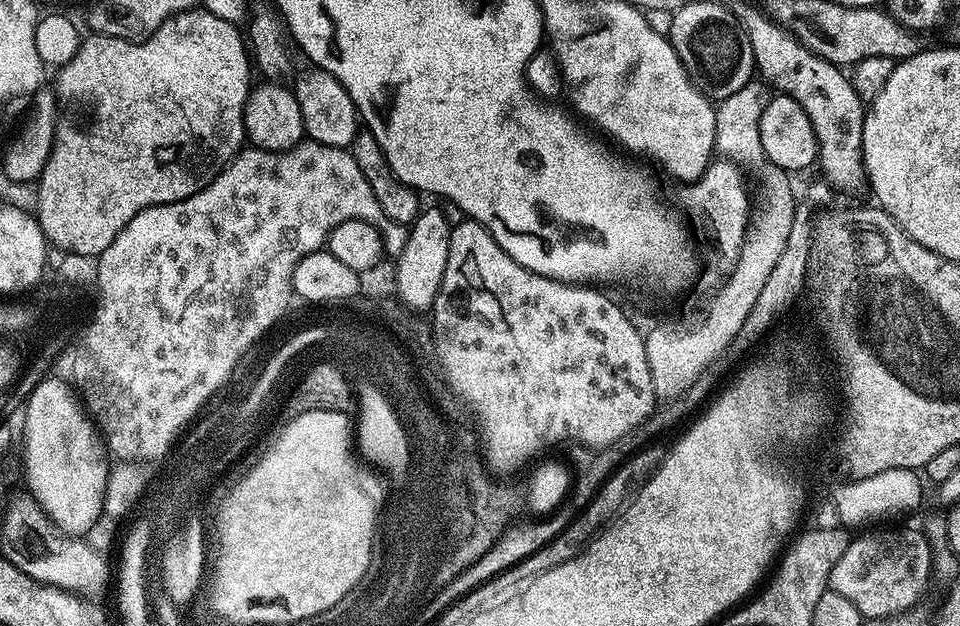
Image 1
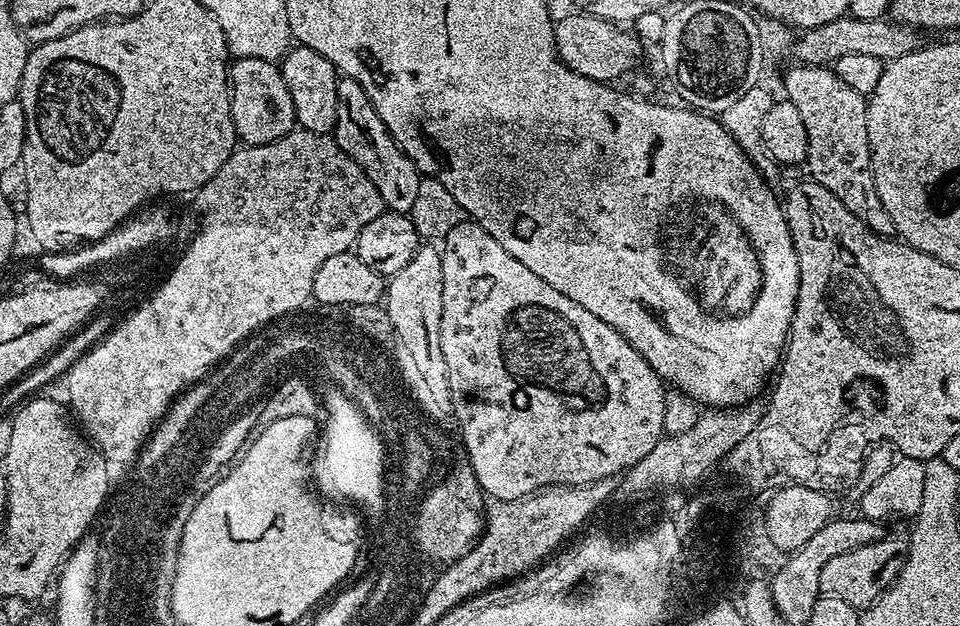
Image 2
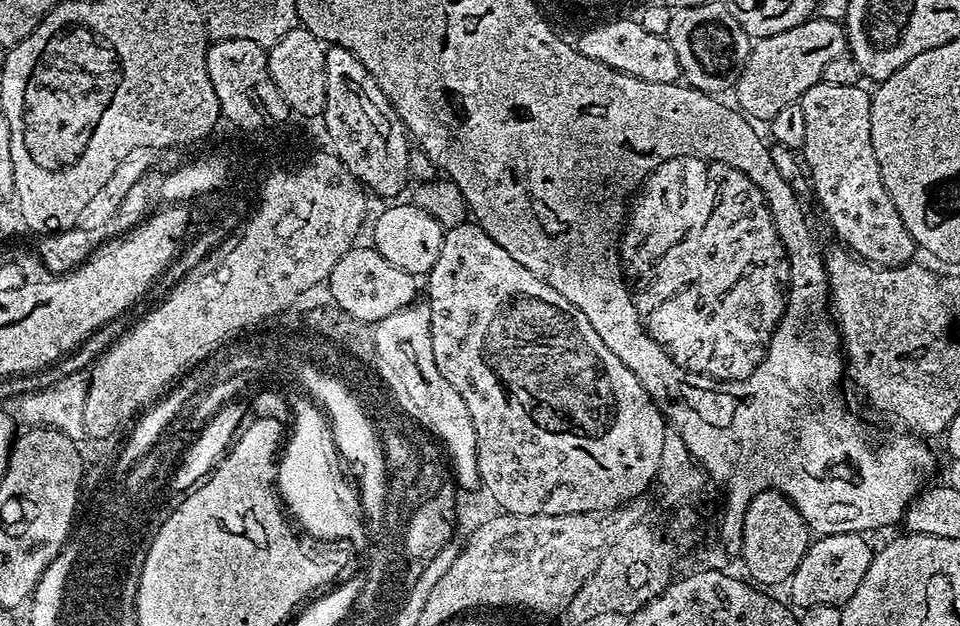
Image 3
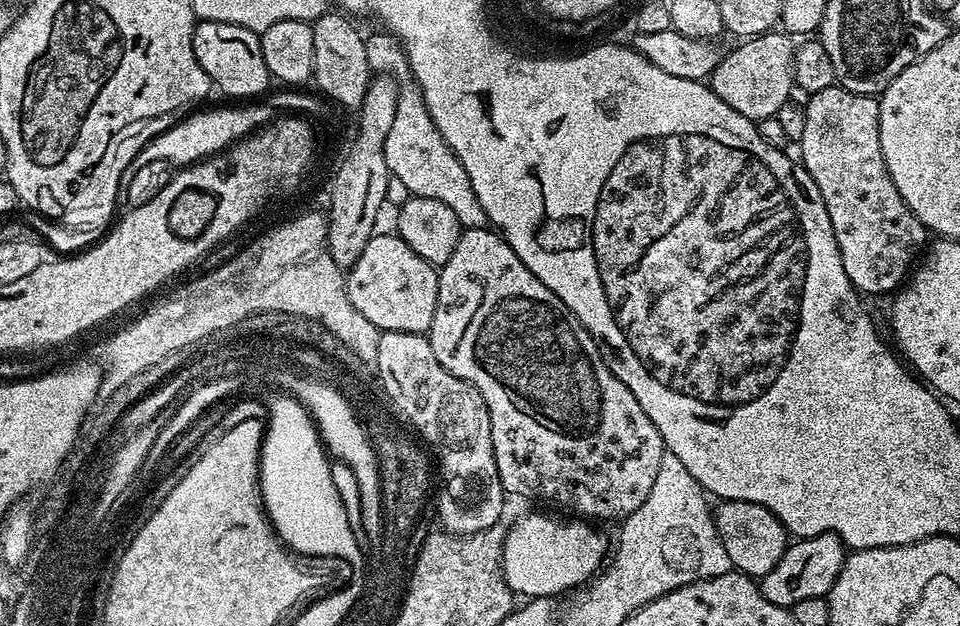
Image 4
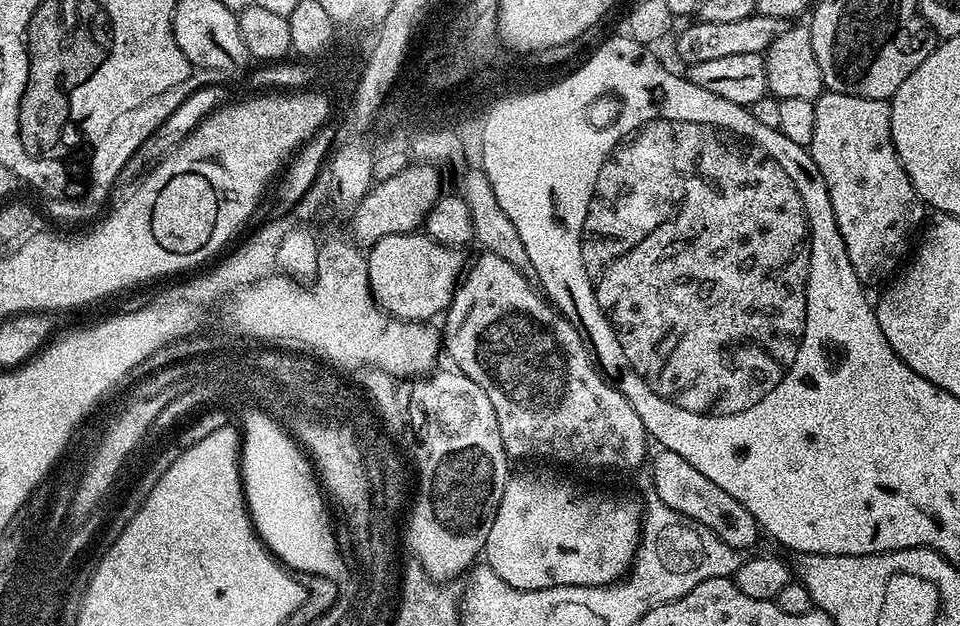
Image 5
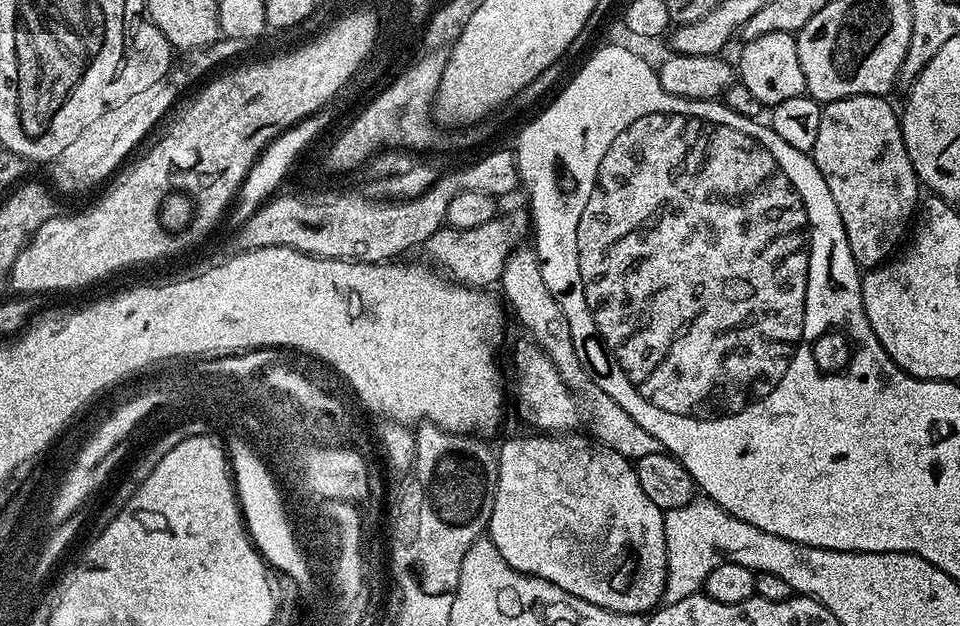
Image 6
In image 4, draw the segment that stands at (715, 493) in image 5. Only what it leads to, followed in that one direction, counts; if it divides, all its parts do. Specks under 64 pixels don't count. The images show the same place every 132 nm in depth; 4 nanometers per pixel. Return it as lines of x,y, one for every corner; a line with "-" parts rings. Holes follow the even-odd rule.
720,500
717,505
714,527
716,535
726,546
726,554
730,554
733,569
753,578
770,574
770,570
778,566
778,558
782,558
790,543
790,534
779,518
770,514
766,506
754,502

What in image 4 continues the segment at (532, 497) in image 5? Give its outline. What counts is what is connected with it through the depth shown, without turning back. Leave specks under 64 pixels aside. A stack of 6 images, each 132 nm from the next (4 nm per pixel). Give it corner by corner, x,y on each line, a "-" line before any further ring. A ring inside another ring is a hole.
528,512
525,516
518,517
512,528
510,524
505,531
502,554
504,581
517,597
556,598
559,597
559,592
571,593
587,585
601,571
605,563
604,551
607,550
608,544
604,541
603,534
596,529
599,527
593,526
584,518
568,519
572,520
559,520
556,516

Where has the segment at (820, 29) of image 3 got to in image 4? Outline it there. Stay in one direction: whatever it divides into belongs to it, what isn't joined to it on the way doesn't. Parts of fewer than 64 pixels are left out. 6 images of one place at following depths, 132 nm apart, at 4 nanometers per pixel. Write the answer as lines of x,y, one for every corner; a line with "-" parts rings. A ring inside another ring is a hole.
773,30
764,32
761,36
745,39
737,44
740,45
733,52
725,51
721,55
718,66
712,71
710,77
712,92
718,94
718,98
722,98
722,102
726,102
726,106
738,110
738,114
742,114
747,120
755,122
762,118
775,116
782,105
789,103
791,96
788,95
794,92
792,59
796,50
793,37
783,30

